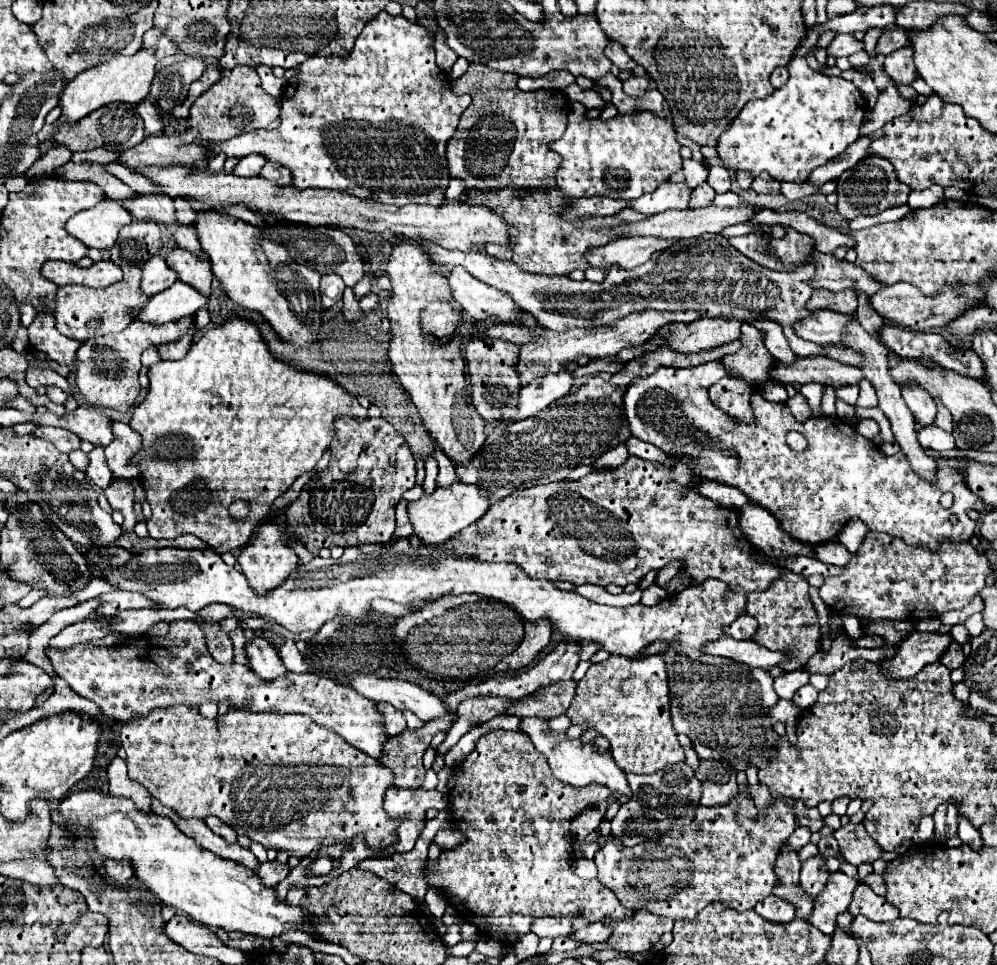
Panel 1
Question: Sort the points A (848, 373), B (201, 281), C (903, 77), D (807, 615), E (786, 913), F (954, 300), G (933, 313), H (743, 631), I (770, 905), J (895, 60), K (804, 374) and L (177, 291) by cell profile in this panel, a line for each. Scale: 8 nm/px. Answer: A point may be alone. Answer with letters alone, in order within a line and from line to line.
A K
B
C J
D
E I
F G
H
L

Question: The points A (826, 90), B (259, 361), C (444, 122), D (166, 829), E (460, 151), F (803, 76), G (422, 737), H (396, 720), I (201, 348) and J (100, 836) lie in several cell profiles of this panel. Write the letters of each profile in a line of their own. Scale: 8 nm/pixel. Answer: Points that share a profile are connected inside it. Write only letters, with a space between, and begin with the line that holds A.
A F
B I
C
D J
E
G
H

